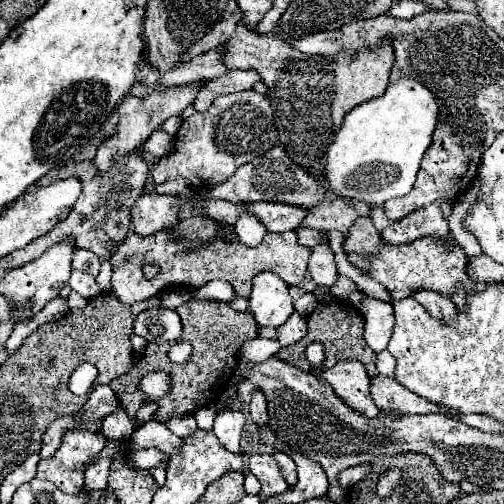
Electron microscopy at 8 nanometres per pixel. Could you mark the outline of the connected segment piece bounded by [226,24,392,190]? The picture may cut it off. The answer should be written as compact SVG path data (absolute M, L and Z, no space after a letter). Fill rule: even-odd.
M238 24L232 38L226 42L226 64L230 64L230 70L256 68L262 82L268 86L268 96L276 110L282 148L300 168L312 174L324 190L330 190L324 176L326 150L332 144L334 134L340 130L344 116L354 106L386 92L392 56L390 48L378 48L378 52L362 52L356 58L340 56L328 60L326 56L304 54L282 42L278 36L260 36Z

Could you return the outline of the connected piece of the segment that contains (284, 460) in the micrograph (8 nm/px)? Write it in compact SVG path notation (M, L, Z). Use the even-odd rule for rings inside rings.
M276 452L276 454L274 454L274 460L276 460L276 464L278 464L278 468L280 468L282 476L284 476L284 480L286 480L290 486L294 486L298 480L294 460L292 460L288 454L284 454L284 452Z

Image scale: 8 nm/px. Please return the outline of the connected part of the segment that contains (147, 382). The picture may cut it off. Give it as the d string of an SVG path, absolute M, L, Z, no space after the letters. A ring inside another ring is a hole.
M158 370L158 372L148 372L148 374L140 380L138 388L140 388L148 398L156 400L156 398L162 398L162 396L166 396L166 394L170 392L170 382L172 382L170 376L168 376L166 372Z

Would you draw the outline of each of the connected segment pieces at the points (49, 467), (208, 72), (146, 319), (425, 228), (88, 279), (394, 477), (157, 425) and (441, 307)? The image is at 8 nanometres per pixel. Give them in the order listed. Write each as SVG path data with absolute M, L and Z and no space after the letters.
M72 430L62 436L62 444L52 458L38 462L38 478L52 480L64 494L76 496L84 490L84 470L102 452L106 436L102 432Z
M222 46L206 54L200 54L190 62L184 62L182 68L174 68L174 72L162 72L160 82L166 86L182 86L224 76L228 72L228 66L222 62L222 54L224 54Z
M150 308L136 316L134 334L142 336L148 342L164 344L164 342L172 342L180 338L182 322L174 310Z
M442 200L442 204L430 204L422 210L416 210L408 214L406 218L394 222L382 232L384 242L388 244L406 244L414 242L416 238L422 236L434 236L440 242L446 244L446 236L450 234L448 230L448 216L452 212L452 206Z
M72 270L72 276L70 276L68 284L70 284L72 290L76 290L78 294L82 294L84 298L94 298L96 296L96 280L90 274Z
M390 470L390 472L384 472L378 480L378 496L388 496L396 486L400 484L400 472L398 470Z
M148 422L132 434L130 442L124 448L128 448L128 452L136 452L144 448L158 448L166 456L172 456L180 448L180 438L174 436L162 422Z
M418 288L412 292L412 298L418 300L430 314L438 316L438 320L450 320L450 316L454 316L454 304L448 296L428 290L428 288Z

